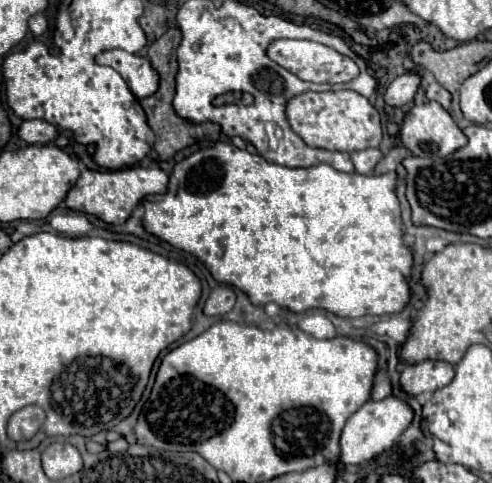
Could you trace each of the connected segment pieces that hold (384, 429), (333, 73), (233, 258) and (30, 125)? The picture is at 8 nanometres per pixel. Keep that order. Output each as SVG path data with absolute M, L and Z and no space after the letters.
M386 397L382 401L366 401L348 421L340 437L340 461L346 465L358 465L362 461L372 459L374 455L380 455L382 451L388 451L394 447L398 437L404 433L404 429L412 423L414 409L400 397Z
M276 39L270 43L266 55L276 61L280 67L288 69L290 73L298 75L300 79L314 83L346 83L358 76L359 68L350 57L316 43L316 41L300 41L300 39Z
M218 141L210 147L204 147L200 151L192 153L184 161L176 163L170 175L170 185L166 195L146 195L142 199L142 205L146 209L144 213L144 227L146 231L154 233L156 237L168 241L170 245L184 249L192 255L196 255L208 271L214 275L216 281L228 283L238 287L240 291L246 291L250 301L254 305L266 305L270 301L288 307L290 311L302 313L308 309L326 309L340 317L362 317L362 315L390 315L400 313L408 301L410 301L410 281L406 275L412 275L412 249L404 243L404 231L402 231L402 219L400 219L400 203L396 197L396 173L384 173L384 175L360 175L360 173L340 173L332 169L326 163L302 169L302 167L284 167L276 163L268 163L258 153L248 153L246 149L238 149L232 143Z
M32 119L32 121L24 121L24 123L20 125L18 135L20 135L20 139L26 141L26 143L46 145L46 143L52 143L52 141L58 137L58 127L52 125L52 123L40 121L40 119Z

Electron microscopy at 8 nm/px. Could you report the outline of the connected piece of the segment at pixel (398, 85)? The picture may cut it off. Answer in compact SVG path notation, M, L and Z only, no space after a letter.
M414 69L406 71L400 77L396 77L390 83L388 91L386 91L386 97L384 97L386 103L392 105L392 107L404 107L404 105L408 105L412 101L412 97L414 97L416 89L420 87L420 81L422 81L422 75L418 71L414 71Z

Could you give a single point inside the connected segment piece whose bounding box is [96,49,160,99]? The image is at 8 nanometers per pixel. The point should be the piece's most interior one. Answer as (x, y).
(137, 71)

